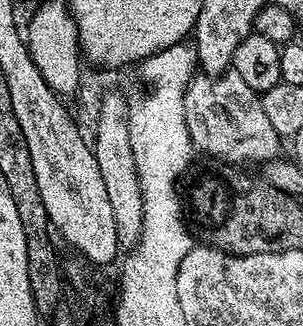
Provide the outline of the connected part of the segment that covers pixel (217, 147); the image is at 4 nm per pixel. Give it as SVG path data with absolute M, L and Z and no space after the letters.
M232 67L227 72L218 75L192 76L191 82L187 84L187 89L183 93L183 114L192 146L198 152L200 149L201 152L208 153L211 156L208 158L240 167L248 163L258 167L280 156L279 133L273 127L273 123L269 123L269 115L265 115L260 94L256 93L253 87L249 87L249 83L245 83L242 72L238 68Z

